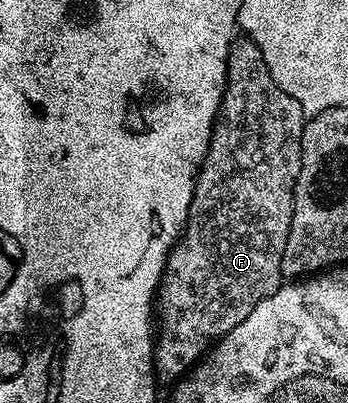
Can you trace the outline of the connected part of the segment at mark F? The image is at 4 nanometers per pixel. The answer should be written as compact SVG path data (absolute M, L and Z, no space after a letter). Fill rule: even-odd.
M248 40L234 41L229 48L229 59L227 60L227 80L225 81L225 95L221 101L221 107L217 113L217 121L213 123L213 135L209 141L209 155L202 162L197 172L197 180L193 183L193 199L189 209L189 219L185 221L185 229L181 231L177 245L170 252L165 261L165 274L161 278L161 285L157 287L155 299L155 314L159 319L159 329L155 334L155 345L153 348L153 369L158 379L176 383L185 377L190 370L194 369L204 359L205 355L239 324L239 320L247 320L251 316L255 304L267 300L283 284L281 276L281 261L283 260L283 248L287 244L287 232L291 228L291 216L293 215L293 197L295 196L295 184L299 180L299 168L301 167L301 137L307 116L299 104L299 100L291 100L279 84L267 72L267 64L263 60L263 52L253 42Z

